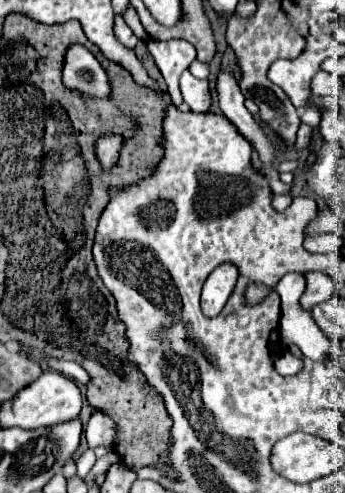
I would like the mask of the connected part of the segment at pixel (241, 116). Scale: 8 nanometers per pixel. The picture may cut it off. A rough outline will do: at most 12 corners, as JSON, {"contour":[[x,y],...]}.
{"contour":[[231,70],[217,76],[221,112],[257,148],[263,166],[275,168],[277,148],[243,106]]}

